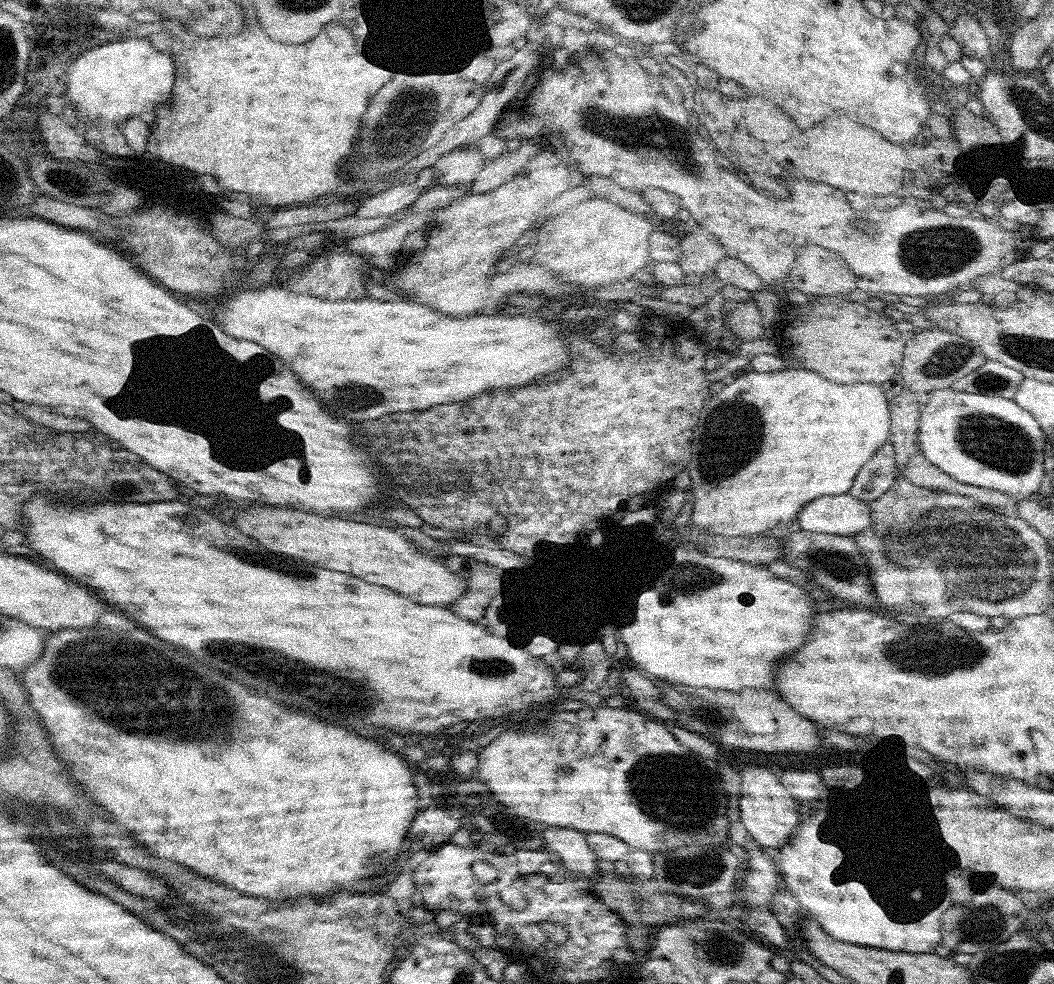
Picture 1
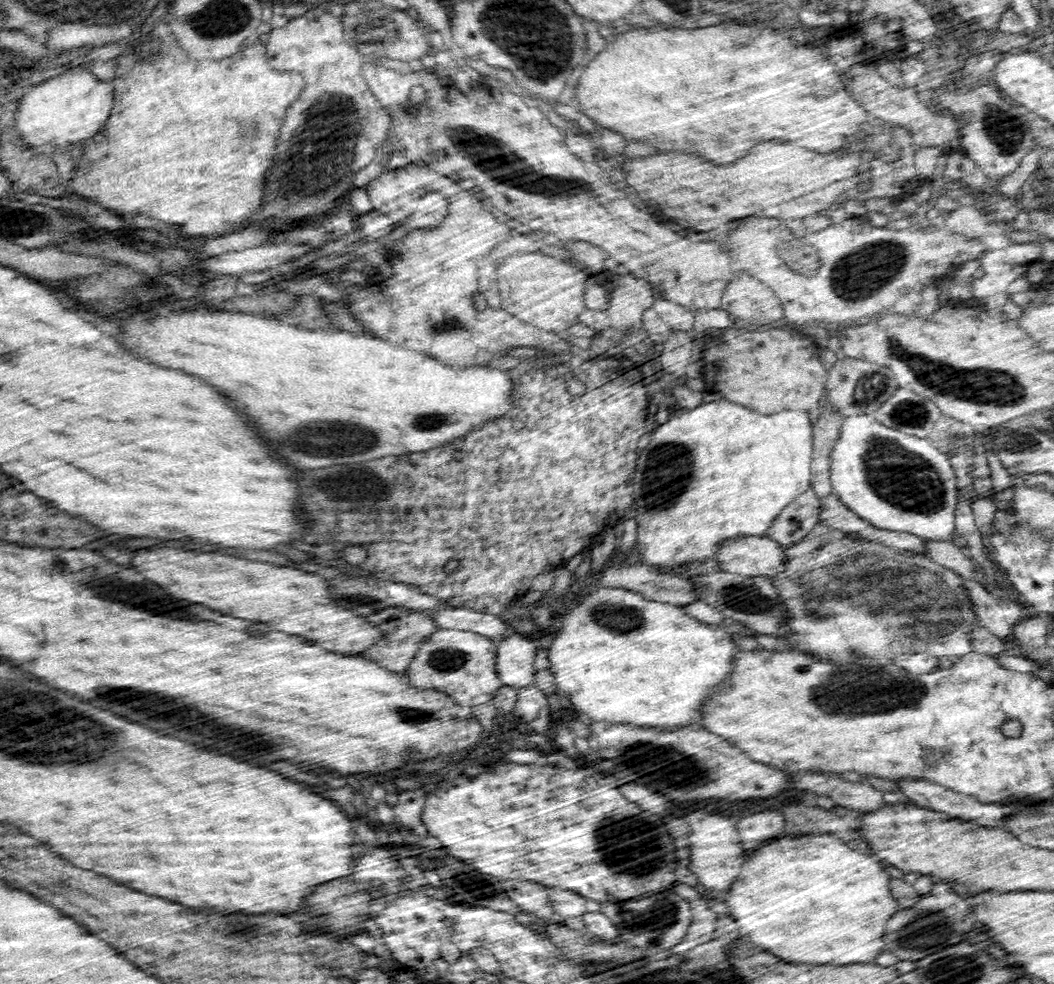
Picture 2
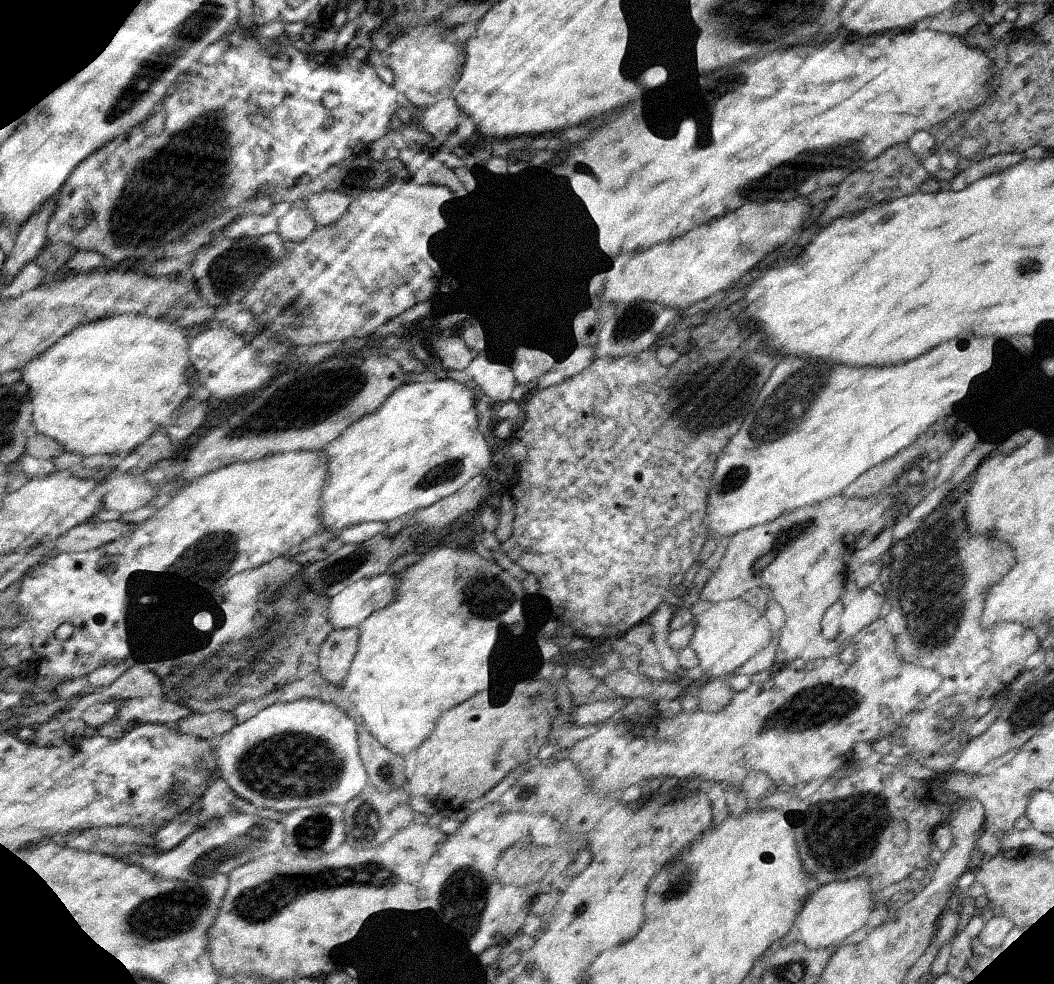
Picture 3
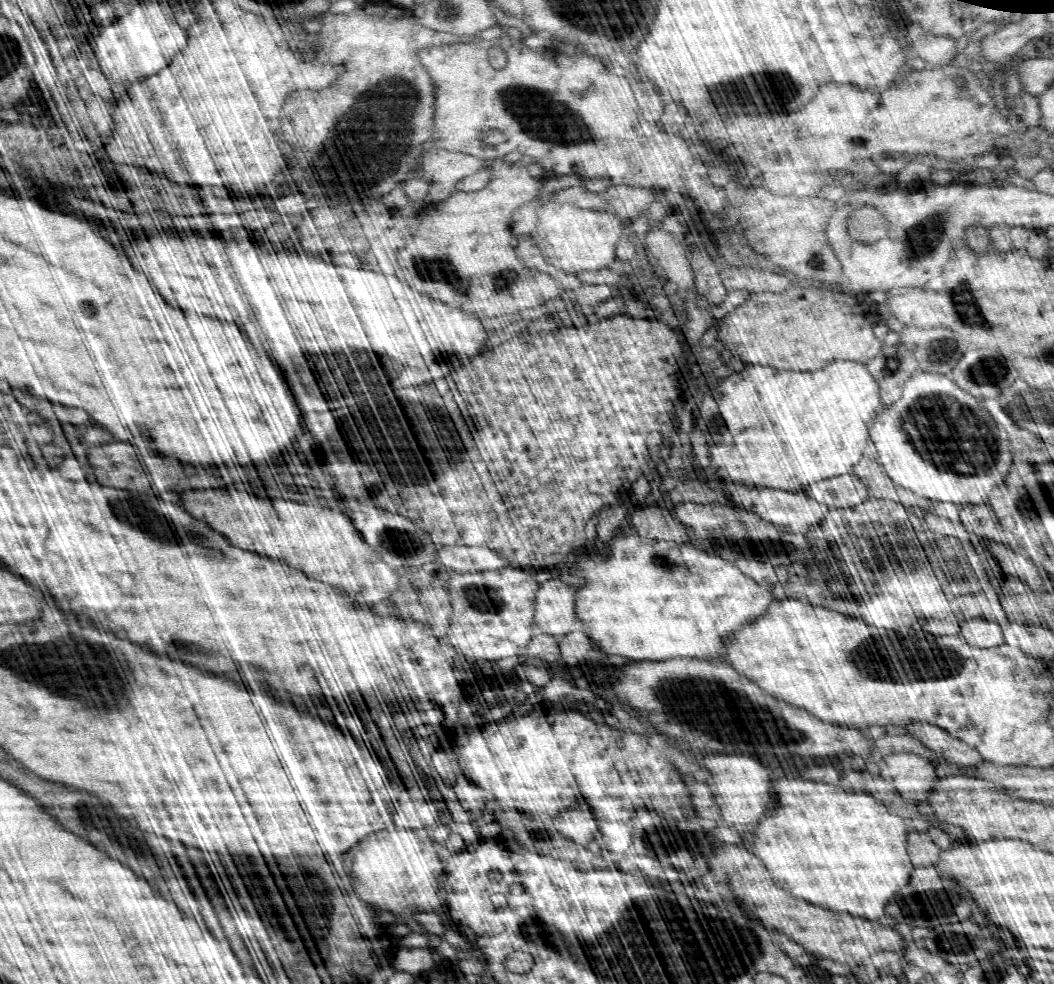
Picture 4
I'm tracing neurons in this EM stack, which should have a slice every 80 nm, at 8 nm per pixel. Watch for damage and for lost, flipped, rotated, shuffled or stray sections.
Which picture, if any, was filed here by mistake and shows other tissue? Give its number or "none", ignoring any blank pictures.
none

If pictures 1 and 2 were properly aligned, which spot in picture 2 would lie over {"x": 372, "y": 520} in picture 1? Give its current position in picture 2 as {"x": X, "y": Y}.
{"x": 313, "y": 568}

